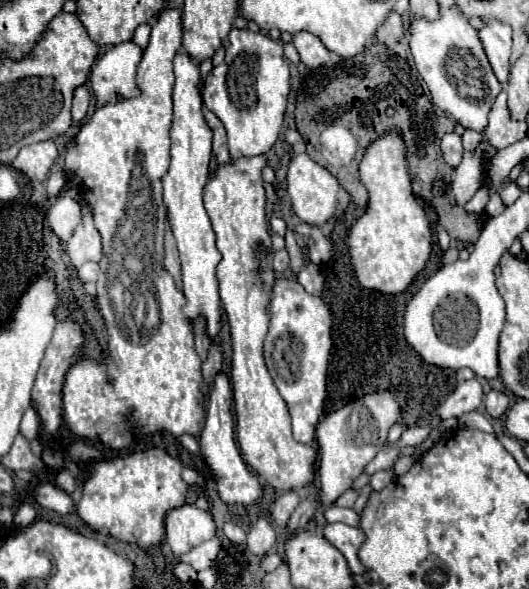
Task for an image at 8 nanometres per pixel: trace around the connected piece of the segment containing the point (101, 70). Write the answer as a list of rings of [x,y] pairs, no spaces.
[[[133,40],[107,50],[95,64],[89,76],[89,88],[95,96],[95,108],[115,104],[121,98],[139,96],[135,82],[143,50]]]

